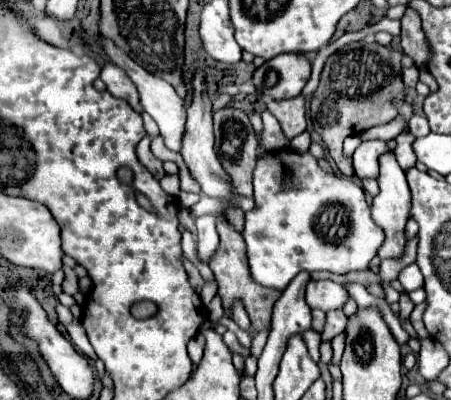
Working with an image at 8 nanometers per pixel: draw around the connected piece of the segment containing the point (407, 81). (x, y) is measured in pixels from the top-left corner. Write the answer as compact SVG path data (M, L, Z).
M404 67L402 69L402 79L405 86L414 88L419 81L419 72L417 67Z

